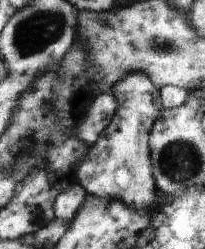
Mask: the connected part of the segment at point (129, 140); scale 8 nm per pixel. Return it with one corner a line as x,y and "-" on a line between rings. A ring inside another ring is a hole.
130,72
124,80
114,84
111,92
117,100
116,112
98,140
88,146
84,160
79,162
75,178
82,184
88,195
102,196
108,200
120,200
122,204
130,206
132,210
150,213
152,208
148,208
148,206
150,206
150,202
154,202
154,196
158,190
154,184
155,178
152,178
152,168
150,168
151,148
148,148
148,134
151,134
150,128
160,114
160,106
156,102
152,102
152,100
158,100
158,88
152,84
151,80
148,80
147,76
138,74
138,72

